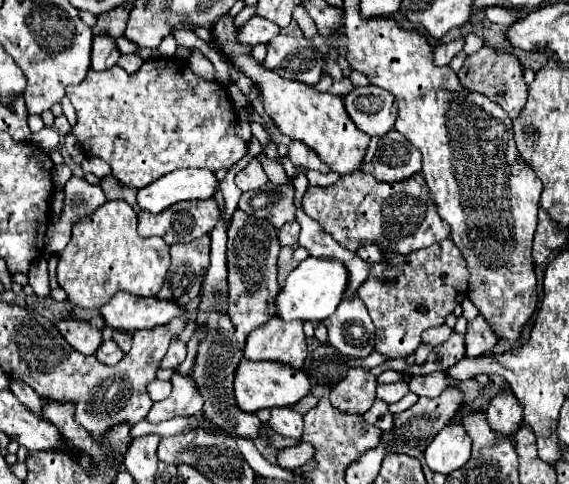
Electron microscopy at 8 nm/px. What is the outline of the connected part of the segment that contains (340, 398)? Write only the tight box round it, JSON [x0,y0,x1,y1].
[330,367,376,415]

